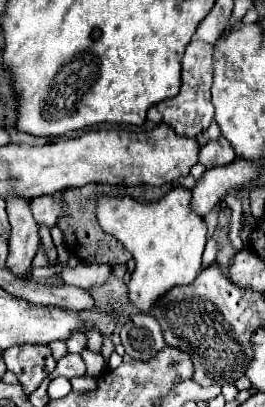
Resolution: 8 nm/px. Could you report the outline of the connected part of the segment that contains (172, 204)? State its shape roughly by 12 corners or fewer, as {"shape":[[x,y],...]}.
{"shape":[[191,190],[99,198],[97,220],[135,260],[143,312],[201,272],[207,224]]}

